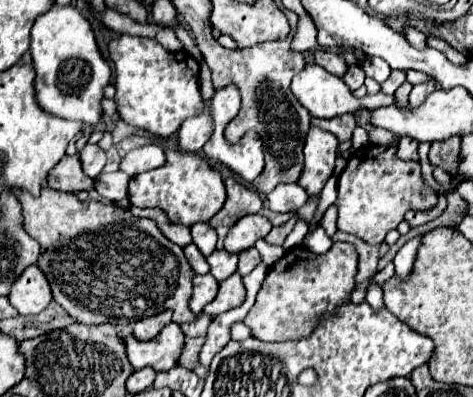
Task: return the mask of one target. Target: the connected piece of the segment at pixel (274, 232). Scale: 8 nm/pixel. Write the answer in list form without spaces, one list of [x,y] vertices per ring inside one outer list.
[[[293,213],[293,217],[291,217],[287,223],[279,225],[279,227],[273,227],[273,229],[271,229],[271,233],[265,237],[265,241],[267,241],[267,243],[273,243],[273,245],[283,245],[285,237],[289,235],[289,231],[293,229],[293,223],[295,223],[297,219],[299,219],[299,215],[297,215],[297,213]]]

